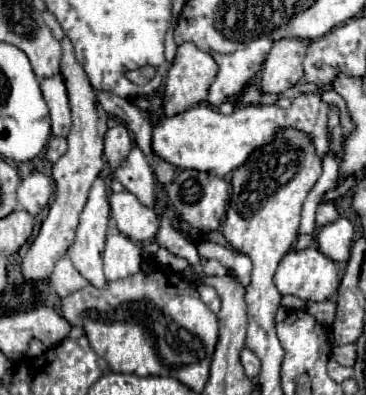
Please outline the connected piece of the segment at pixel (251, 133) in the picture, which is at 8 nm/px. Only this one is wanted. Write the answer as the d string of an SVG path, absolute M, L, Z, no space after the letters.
M299 95L293 99L293 105L289 109L281 109L277 105L245 105L235 107L231 115L223 115L217 109L201 103L173 117L155 121L151 147L159 159L179 169L197 169L213 173L217 177L225 177L233 169L241 167L253 149L269 143L279 129L295 127L311 137L317 155L323 157L329 151L327 111L329 105L323 103L319 95Z

